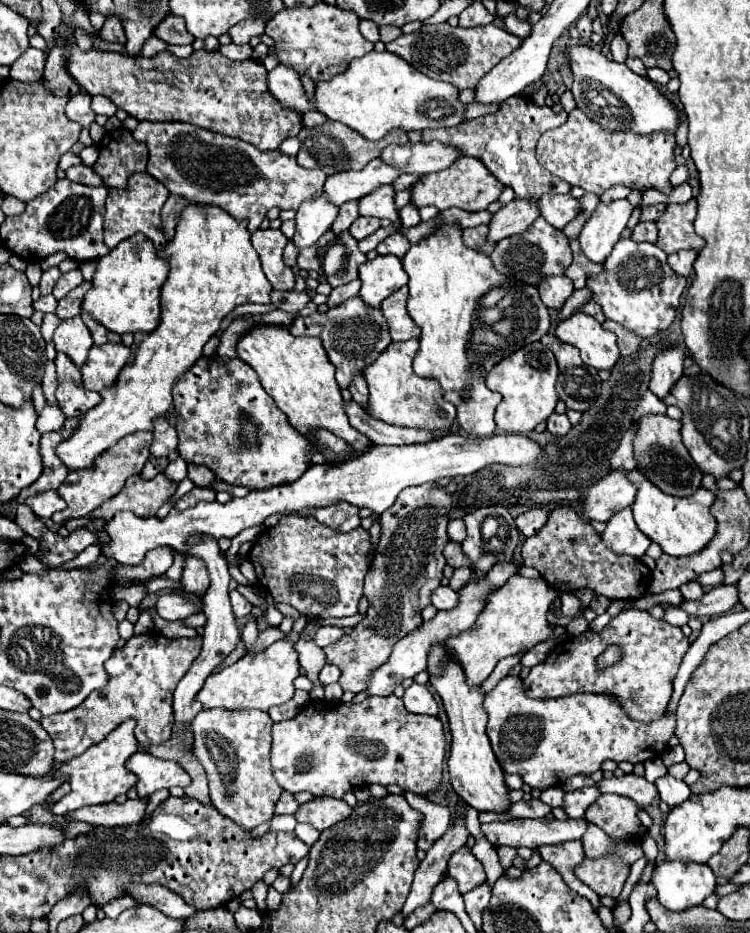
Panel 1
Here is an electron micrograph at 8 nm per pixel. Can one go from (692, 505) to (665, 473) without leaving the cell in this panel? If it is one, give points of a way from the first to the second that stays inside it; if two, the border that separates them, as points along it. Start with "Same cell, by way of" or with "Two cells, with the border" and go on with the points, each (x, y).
Two cells, with the border (645, 475), (659, 490), (668, 495), (687, 497), (694, 494), (701, 487)

